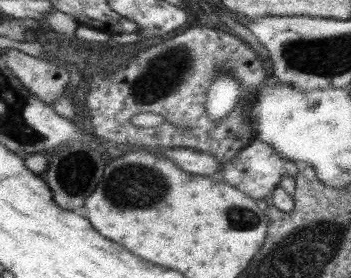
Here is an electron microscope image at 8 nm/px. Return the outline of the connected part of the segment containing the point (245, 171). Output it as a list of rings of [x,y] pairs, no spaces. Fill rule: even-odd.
[[[255,138],[251,144],[242,148],[233,160],[220,163],[219,180],[243,191],[253,200],[258,198],[269,199],[275,187],[279,187],[281,176],[287,175],[293,178],[297,174],[296,163],[281,158],[266,142],[261,142]]]

